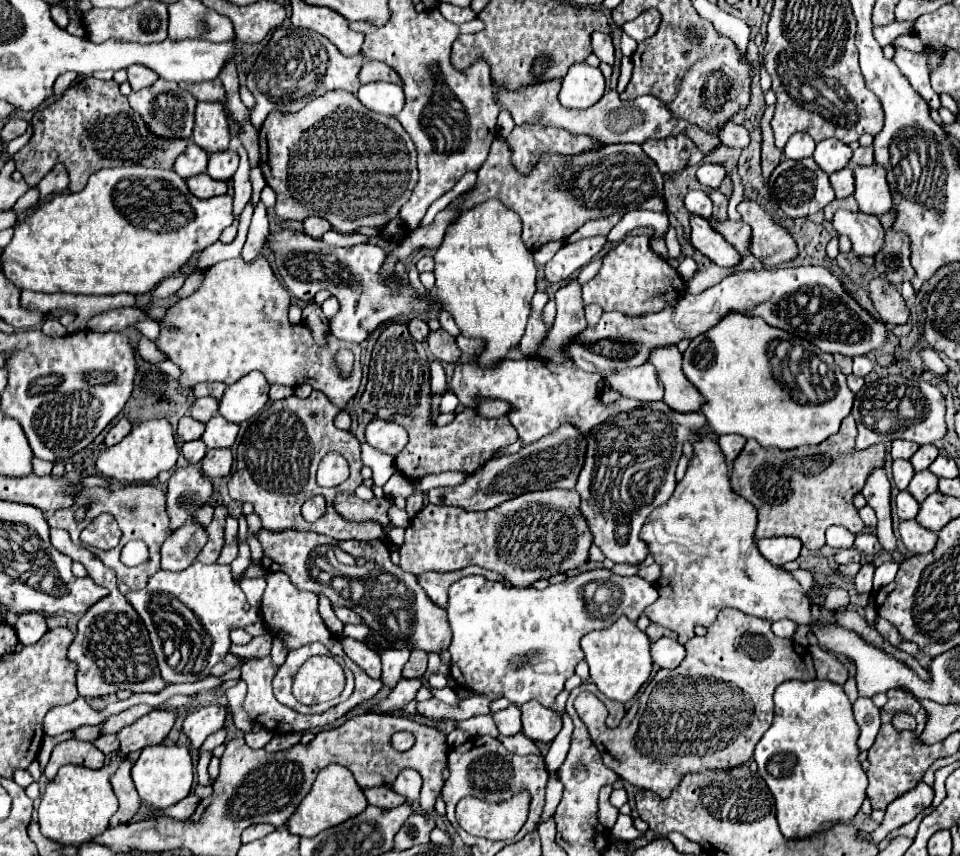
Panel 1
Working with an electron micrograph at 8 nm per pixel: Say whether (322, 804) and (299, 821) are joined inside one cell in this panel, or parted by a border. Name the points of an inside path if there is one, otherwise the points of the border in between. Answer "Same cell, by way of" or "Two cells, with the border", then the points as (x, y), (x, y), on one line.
Same cell, by way of (306, 809)

